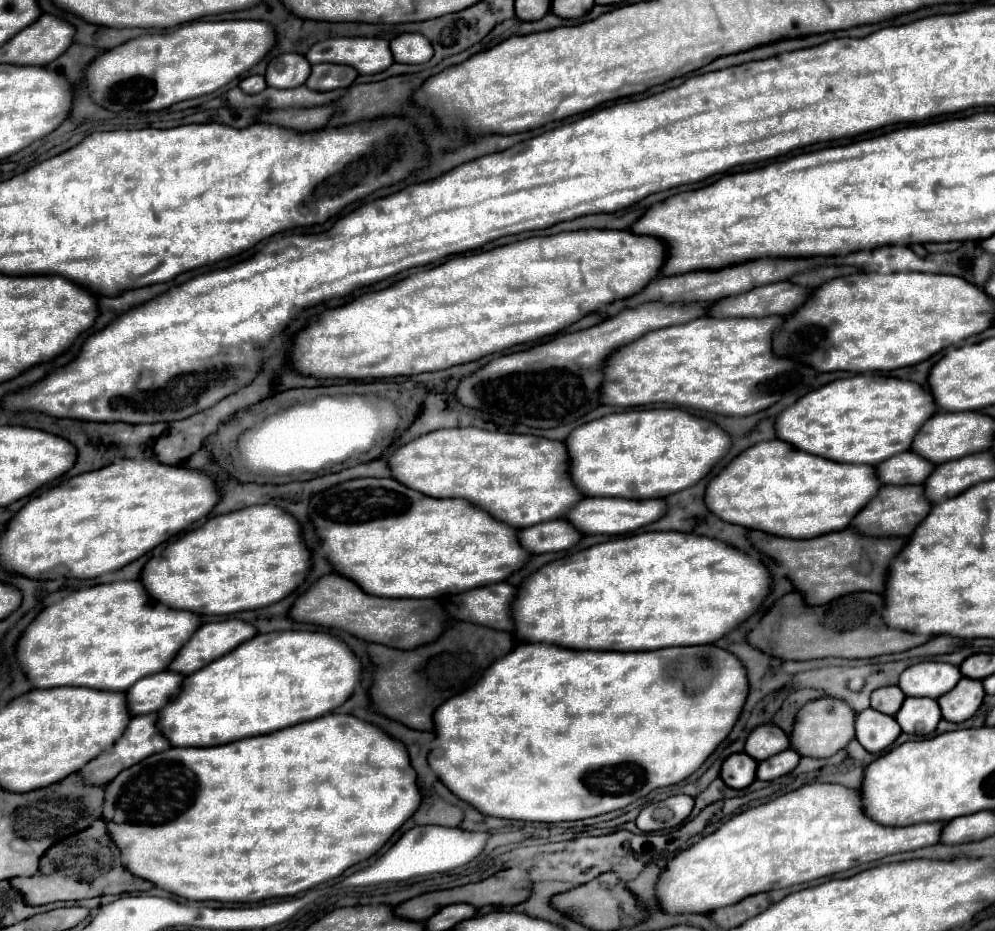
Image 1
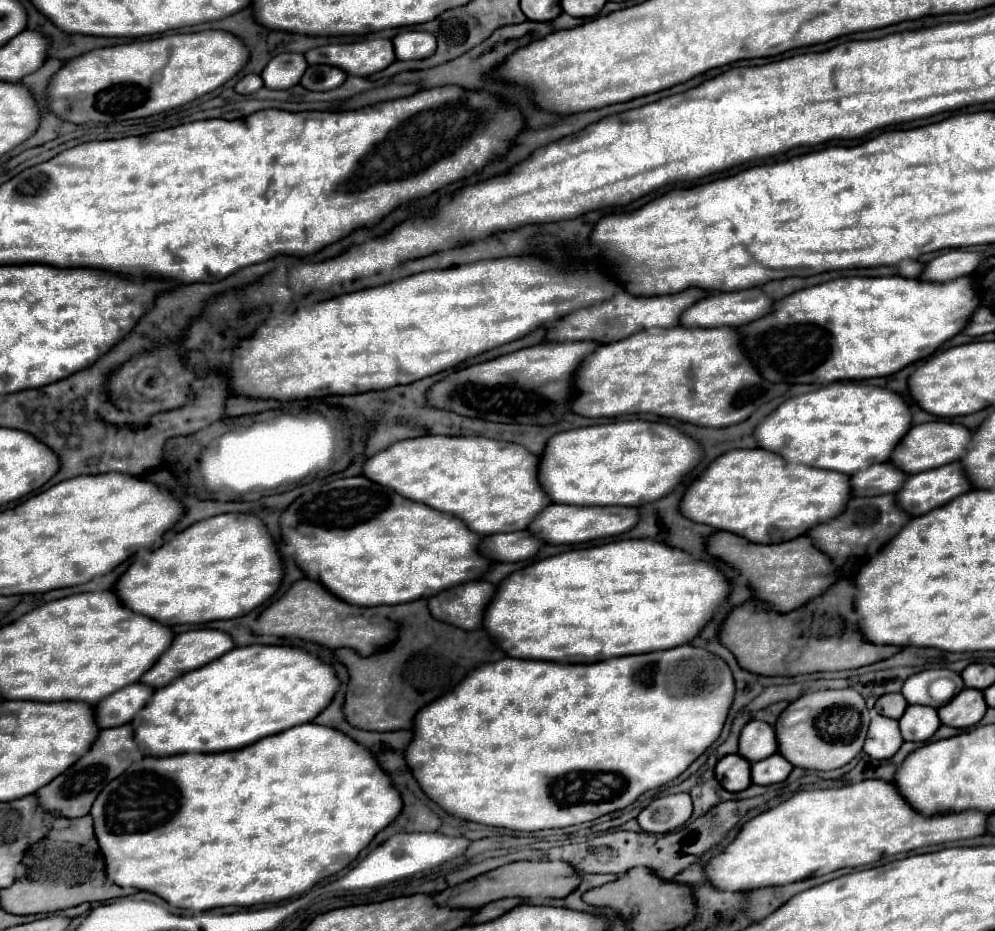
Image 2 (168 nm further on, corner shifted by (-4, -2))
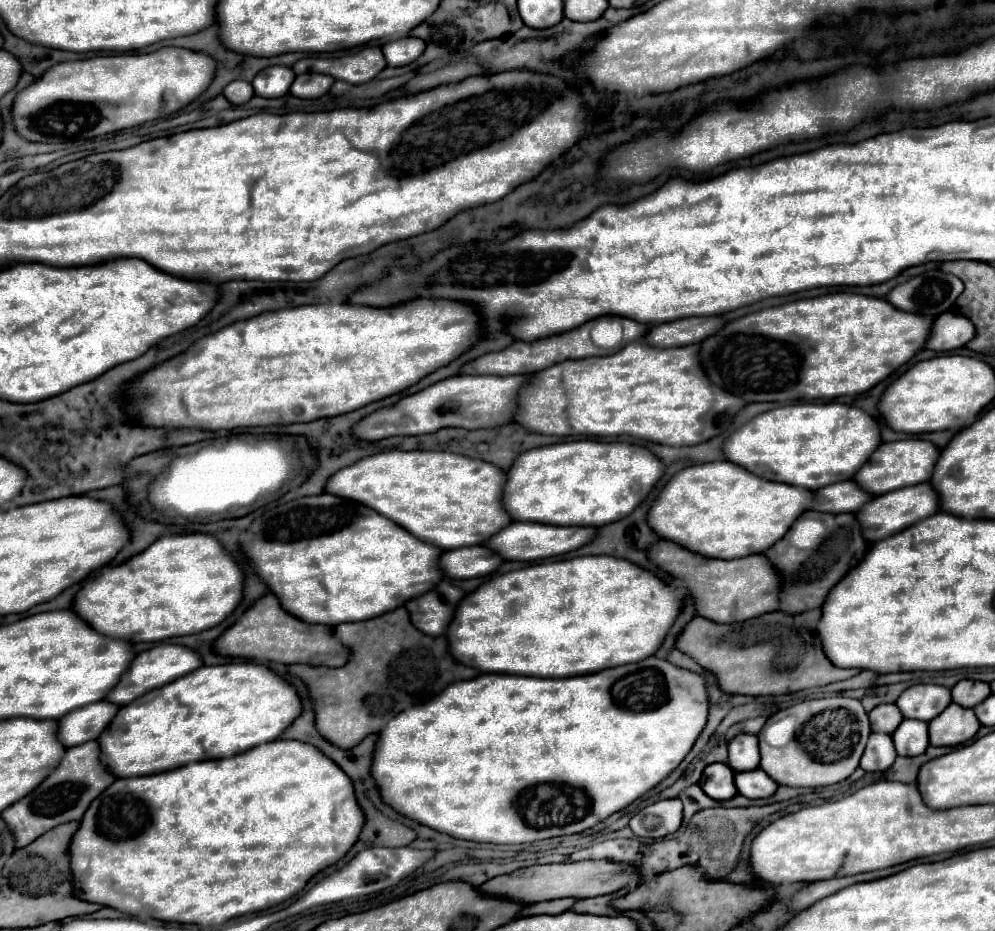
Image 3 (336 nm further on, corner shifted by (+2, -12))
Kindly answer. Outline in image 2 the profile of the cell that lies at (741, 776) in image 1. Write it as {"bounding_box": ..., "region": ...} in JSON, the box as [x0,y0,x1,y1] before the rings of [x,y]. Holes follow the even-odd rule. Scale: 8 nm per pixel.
{"bounding_box":[716,755,752,791],"region":[[[726,755],[716,765],[716,779],[726,791],[744,791],[752,785],[750,763],[740,755]]]}

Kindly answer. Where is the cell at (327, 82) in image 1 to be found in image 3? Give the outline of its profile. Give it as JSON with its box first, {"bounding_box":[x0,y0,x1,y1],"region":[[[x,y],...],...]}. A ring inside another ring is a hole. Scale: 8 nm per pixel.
{"bounding_box":[290,73,334,99],"region":[[[304,73],[298,75],[290,87],[290,93],[300,99],[318,99],[322,97],[330,87],[334,79],[330,75],[318,75],[318,73]]]}

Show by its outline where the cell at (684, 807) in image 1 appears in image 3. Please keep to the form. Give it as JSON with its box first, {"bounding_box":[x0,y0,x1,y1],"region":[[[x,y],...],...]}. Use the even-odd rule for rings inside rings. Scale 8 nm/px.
{"bounding_box":[628,797,682,839],"region":[[[674,797],[644,807],[630,819],[628,827],[638,837],[660,839],[670,833],[676,833],[680,823],[682,823],[682,801]]]}

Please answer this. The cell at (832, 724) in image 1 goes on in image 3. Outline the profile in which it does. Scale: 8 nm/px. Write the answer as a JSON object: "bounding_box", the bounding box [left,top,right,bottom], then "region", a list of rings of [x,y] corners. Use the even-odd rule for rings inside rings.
{"bounding_box":[760,699,872,787],"region":[[[810,699],[780,713],[796,717],[794,739],[786,747],[770,747],[760,735],[760,769],[766,771],[766,775],[770,775],[778,785],[824,787],[840,783],[854,773],[864,753],[868,735],[872,733],[868,715],[858,699]]]}

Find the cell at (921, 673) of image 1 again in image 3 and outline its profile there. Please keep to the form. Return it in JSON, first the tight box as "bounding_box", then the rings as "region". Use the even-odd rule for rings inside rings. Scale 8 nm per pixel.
{"bounding_box":[896,685,952,722],"region":[[[914,685],[906,689],[896,701],[906,719],[920,719],[925,722],[940,715],[940,711],[948,707],[948,703],[952,703],[950,689],[938,685]]]}

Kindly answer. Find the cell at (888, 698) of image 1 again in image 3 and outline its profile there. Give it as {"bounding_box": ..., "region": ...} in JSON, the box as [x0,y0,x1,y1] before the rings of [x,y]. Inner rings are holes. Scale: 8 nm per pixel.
{"bounding_box":[868,705,904,735],"region":[[[878,705],[868,715],[870,715],[872,731],[880,731],[886,735],[892,735],[892,731],[896,731],[896,727],[904,719],[896,705]]]}

